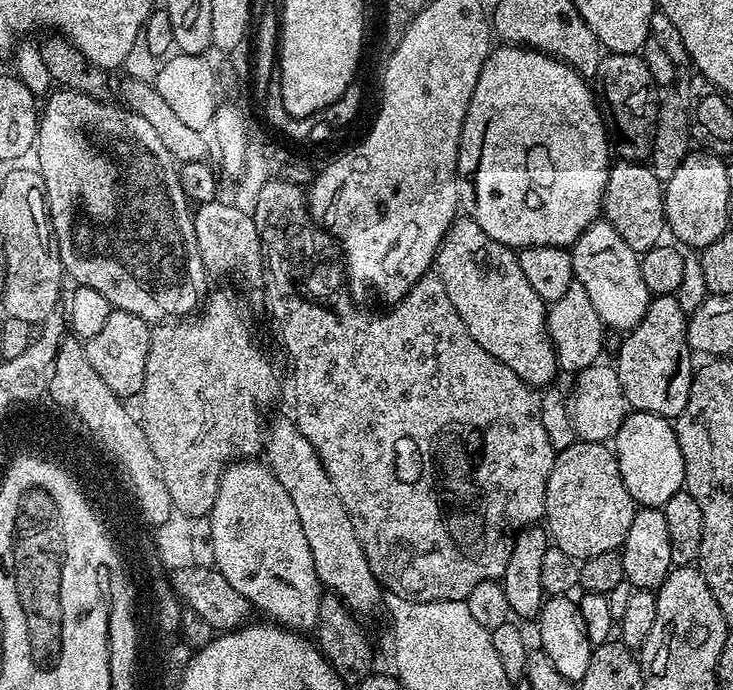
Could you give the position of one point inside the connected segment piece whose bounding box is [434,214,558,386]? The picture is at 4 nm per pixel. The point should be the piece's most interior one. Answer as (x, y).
(484, 278)

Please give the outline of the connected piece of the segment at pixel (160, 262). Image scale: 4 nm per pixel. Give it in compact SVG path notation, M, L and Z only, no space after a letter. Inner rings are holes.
M56 90L56 93L49 98L48 101L43 101L42 111L40 112L40 126L36 129L36 143L34 145L34 157L36 156L35 163L38 165L38 171L41 178L44 180L44 198L48 201L48 219L52 221L52 235L56 238L56 248L60 251L60 260L64 264L65 273L69 277L72 276L76 279L75 283L81 288L89 288L90 290L98 290L98 294L102 294L102 298L106 298L113 306L113 309L121 308L126 310L130 314L138 314L138 318L149 322L175 322L181 318L188 318L193 315L205 303L206 293L209 291L210 285L208 285L208 279L210 279L209 273L205 271L203 266L202 257L198 252L198 243L195 241L193 209L190 207L190 201L188 195L182 190L180 185L180 174L178 171L178 161L170 154L170 151L166 150L165 145L161 139L158 138L157 131L146 122L143 116L134 113L128 107L121 106L116 102L109 102L106 100L95 100L90 98L86 94L81 92L73 92L71 90Z

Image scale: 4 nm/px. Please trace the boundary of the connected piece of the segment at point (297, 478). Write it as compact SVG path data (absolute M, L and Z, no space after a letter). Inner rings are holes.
M280 416L273 424L271 421L266 432L263 451L266 456L268 452L268 458L266 458L268 468L271 469L278 482L282 484L283 489L286 490L296 507L304 535L312 553L312 562L314 568L316 568L317 578L321 585L327 591L339 597L355 615L363 616L362 614L374 613L377 608L379 610L383 605L383 588L374 578L373 571L370 570L369 560L366 558L366 554L363 553L361 543L358 542L357 535L354 533L349 512L342 506L342 500L334 490L334 482L330 482L314 446L310 446L310 442L306 442L306 438L298 430L295 419L288 417L287 420L286 417Z

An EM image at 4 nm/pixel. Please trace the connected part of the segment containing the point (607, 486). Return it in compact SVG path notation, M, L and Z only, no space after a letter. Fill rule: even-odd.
M581 440L569 446L569 448L559 449L556 453L554 470L550 470L550 478L546 482L546 502L544 503L544 520L546 521L546 531L550 537L551 543L562 554L570 554L576 561L583 562L588 560L594 554L606 554L607 552L617 551L623 545L626 538L626 530L630 530L630 522L634 522L634 514L637 510L637 503L630 498L626 486L622 482L622 474L618 470L615 451L607 443L596 443L594 441Z

